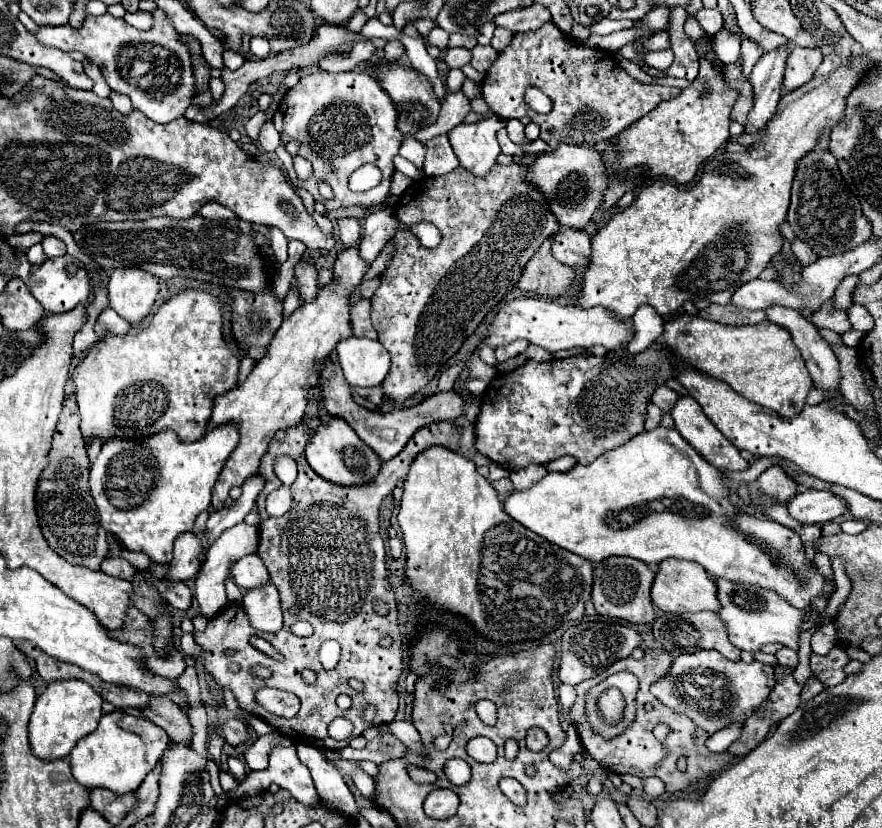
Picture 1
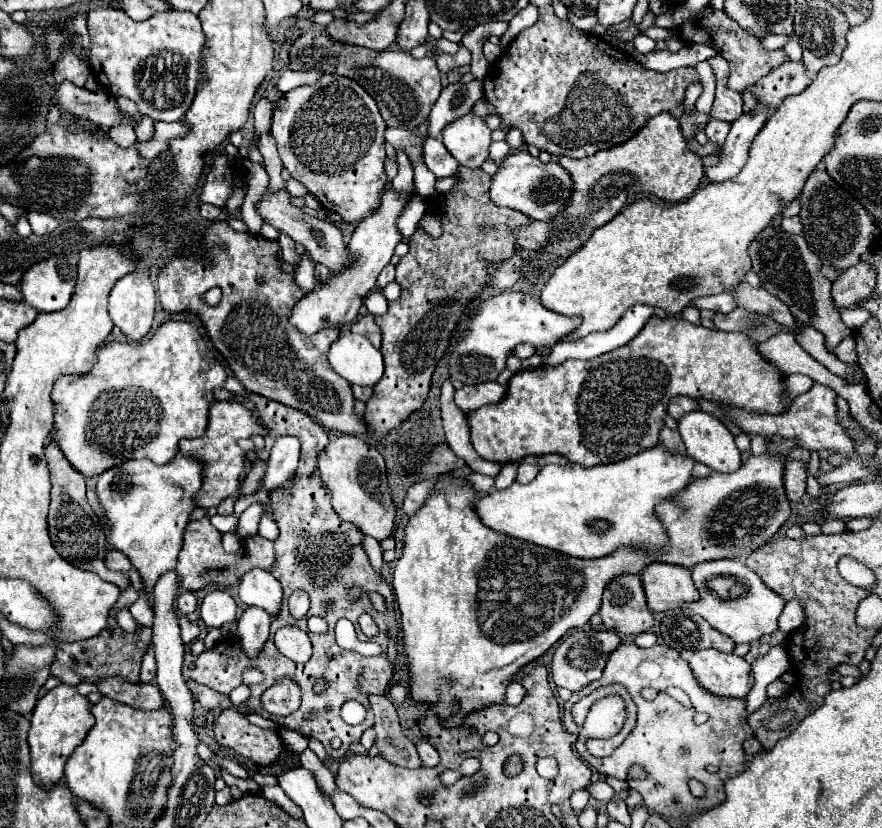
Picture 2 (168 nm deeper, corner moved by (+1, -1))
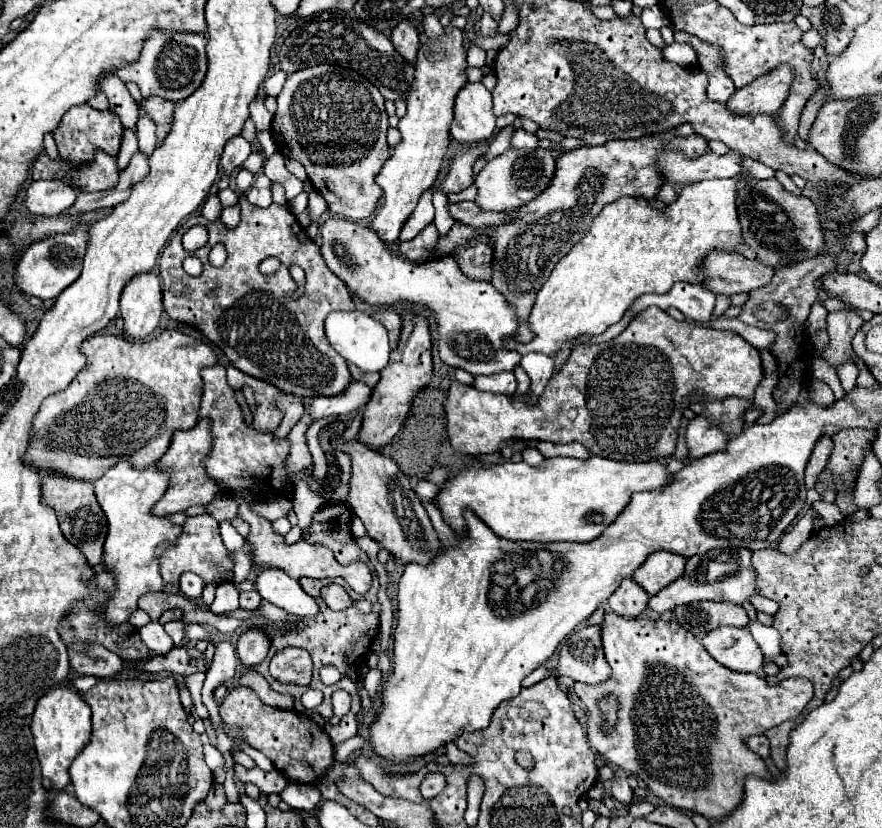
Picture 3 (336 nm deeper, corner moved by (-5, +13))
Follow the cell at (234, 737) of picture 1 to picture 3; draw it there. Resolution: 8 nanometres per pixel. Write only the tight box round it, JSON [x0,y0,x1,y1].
[220,687,334,785]

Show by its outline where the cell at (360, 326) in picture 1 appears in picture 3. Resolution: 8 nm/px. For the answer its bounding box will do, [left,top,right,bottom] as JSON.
[372,309,402,349]

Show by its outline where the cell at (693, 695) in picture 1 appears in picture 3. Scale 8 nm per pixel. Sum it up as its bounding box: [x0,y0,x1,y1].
[702,627,764,673]

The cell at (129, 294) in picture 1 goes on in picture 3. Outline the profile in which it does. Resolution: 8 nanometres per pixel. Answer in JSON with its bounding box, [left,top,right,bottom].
[120,273,162,339]

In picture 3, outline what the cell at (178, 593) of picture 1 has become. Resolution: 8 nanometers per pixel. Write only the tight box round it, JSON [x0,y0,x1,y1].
[180,573,204,599]

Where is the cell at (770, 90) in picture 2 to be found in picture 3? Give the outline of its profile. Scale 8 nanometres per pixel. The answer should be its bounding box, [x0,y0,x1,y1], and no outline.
[726,65,792,115]

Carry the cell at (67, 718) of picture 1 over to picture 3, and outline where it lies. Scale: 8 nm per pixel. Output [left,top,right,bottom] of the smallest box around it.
[30,685,92,791]

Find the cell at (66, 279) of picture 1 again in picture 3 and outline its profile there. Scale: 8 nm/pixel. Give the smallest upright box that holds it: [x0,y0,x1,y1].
[14,223,88,299]

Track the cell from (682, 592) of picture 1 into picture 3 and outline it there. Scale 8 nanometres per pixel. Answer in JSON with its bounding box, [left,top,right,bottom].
[632,553,686,595]

